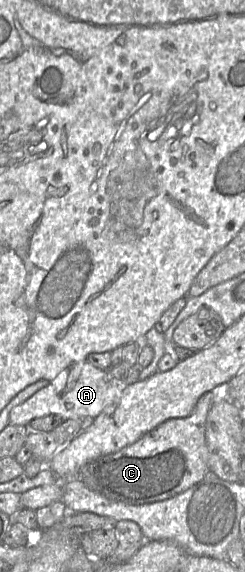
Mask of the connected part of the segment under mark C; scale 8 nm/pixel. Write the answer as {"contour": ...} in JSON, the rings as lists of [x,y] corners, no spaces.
{"contour":[[[212,392],[203,394],[188,417],[161,423],[136,442],[85,464],[74,478],[111,501],[130,505],[159,502],[186,491],[210,472],[205,423],[214,402]]]}

